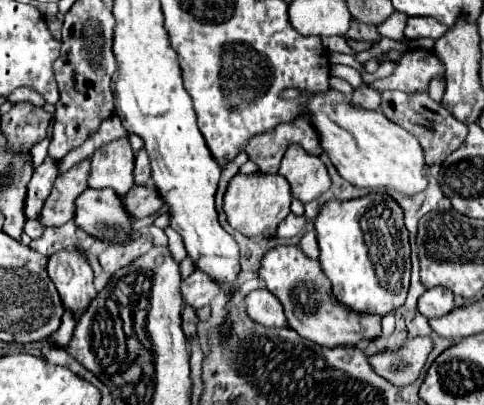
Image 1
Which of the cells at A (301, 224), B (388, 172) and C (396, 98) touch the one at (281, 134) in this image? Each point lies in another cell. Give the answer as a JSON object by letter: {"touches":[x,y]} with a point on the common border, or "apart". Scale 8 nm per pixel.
{"A":"apart","B":{"touches":[316,130]},"C":"apart"}

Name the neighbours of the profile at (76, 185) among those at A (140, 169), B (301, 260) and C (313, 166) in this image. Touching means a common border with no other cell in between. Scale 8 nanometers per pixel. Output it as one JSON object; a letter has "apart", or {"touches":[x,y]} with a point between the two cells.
{"A":"apart","B":"apart","C":"apart"}

